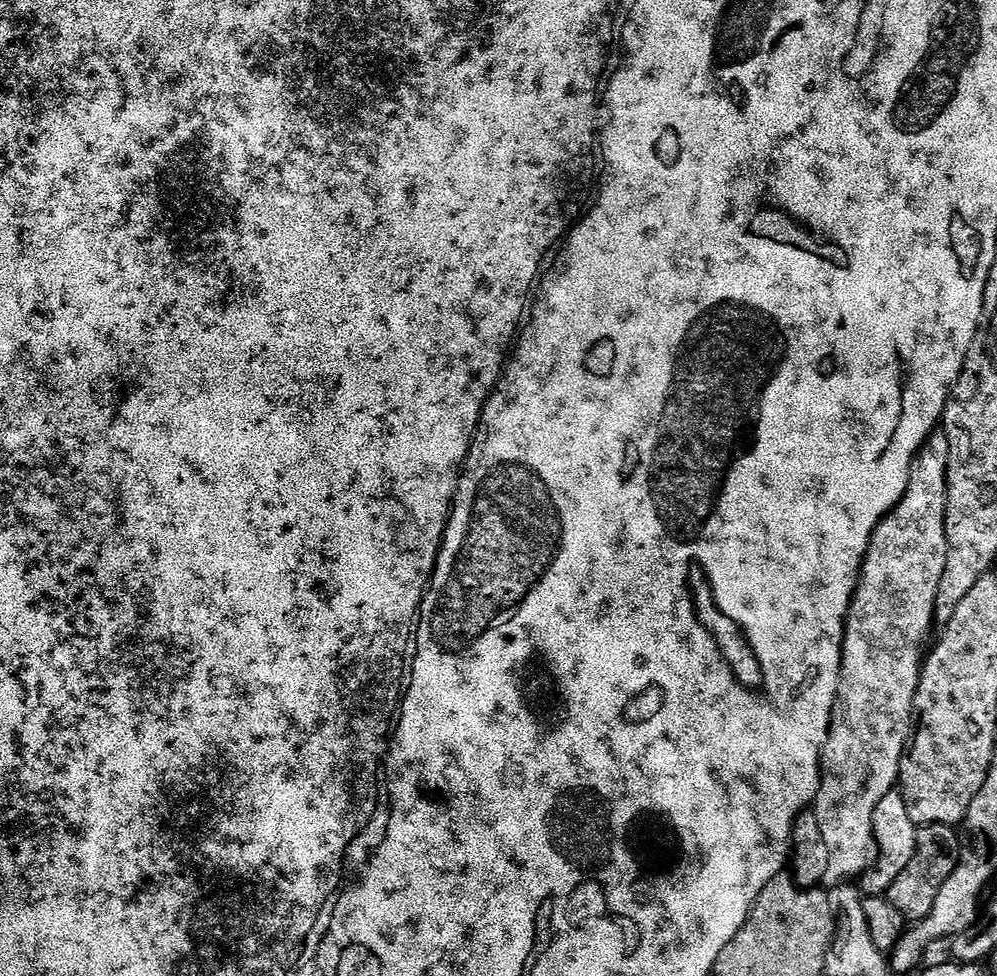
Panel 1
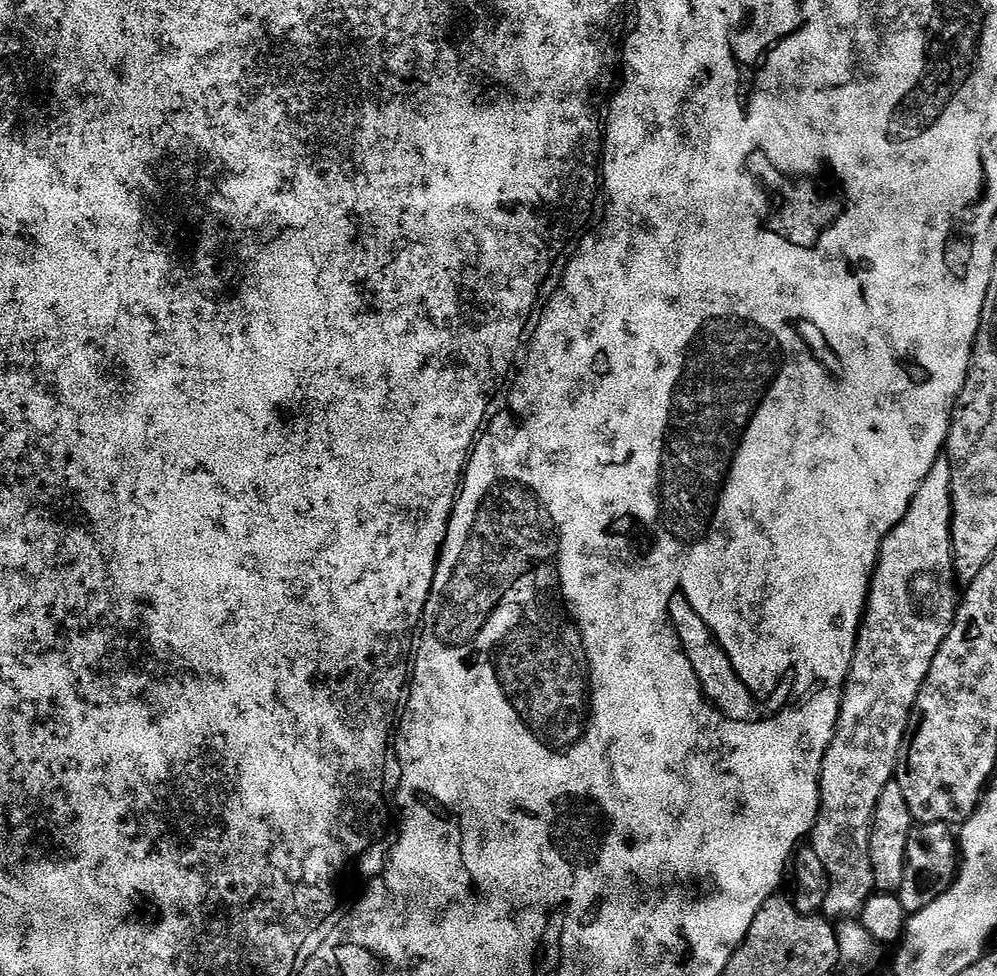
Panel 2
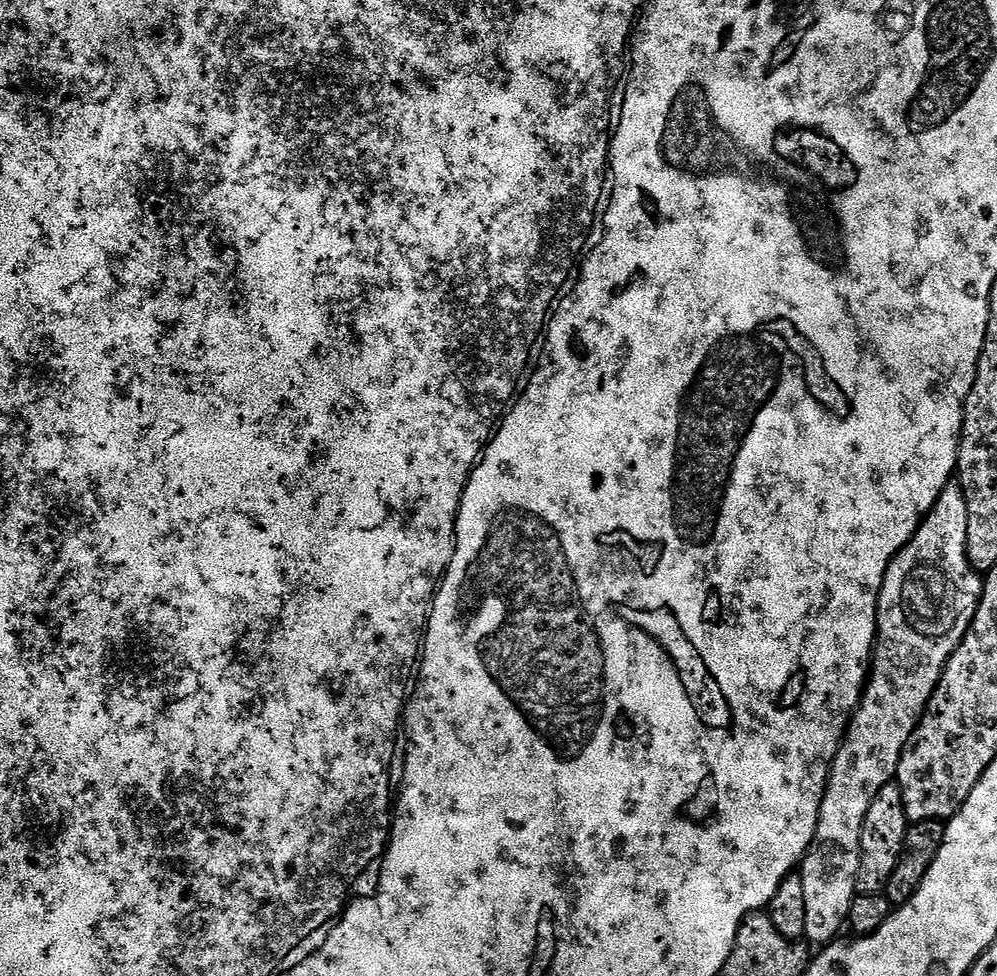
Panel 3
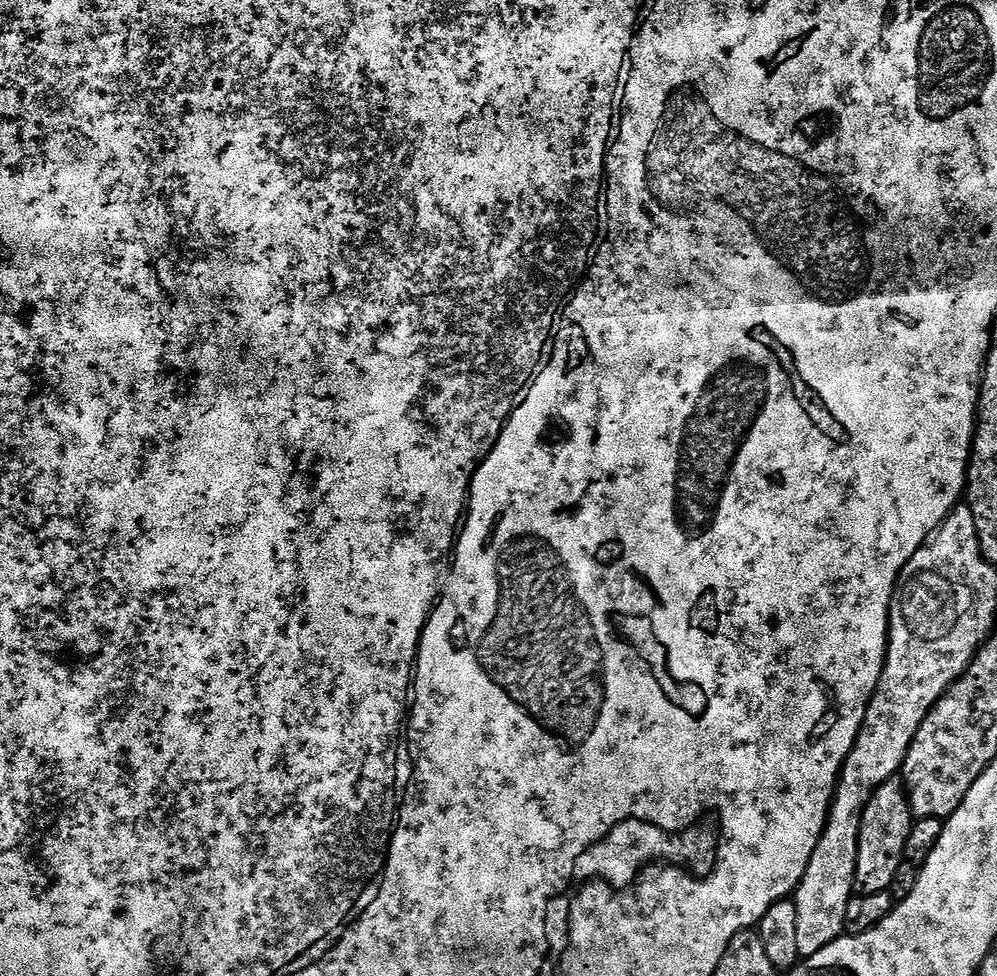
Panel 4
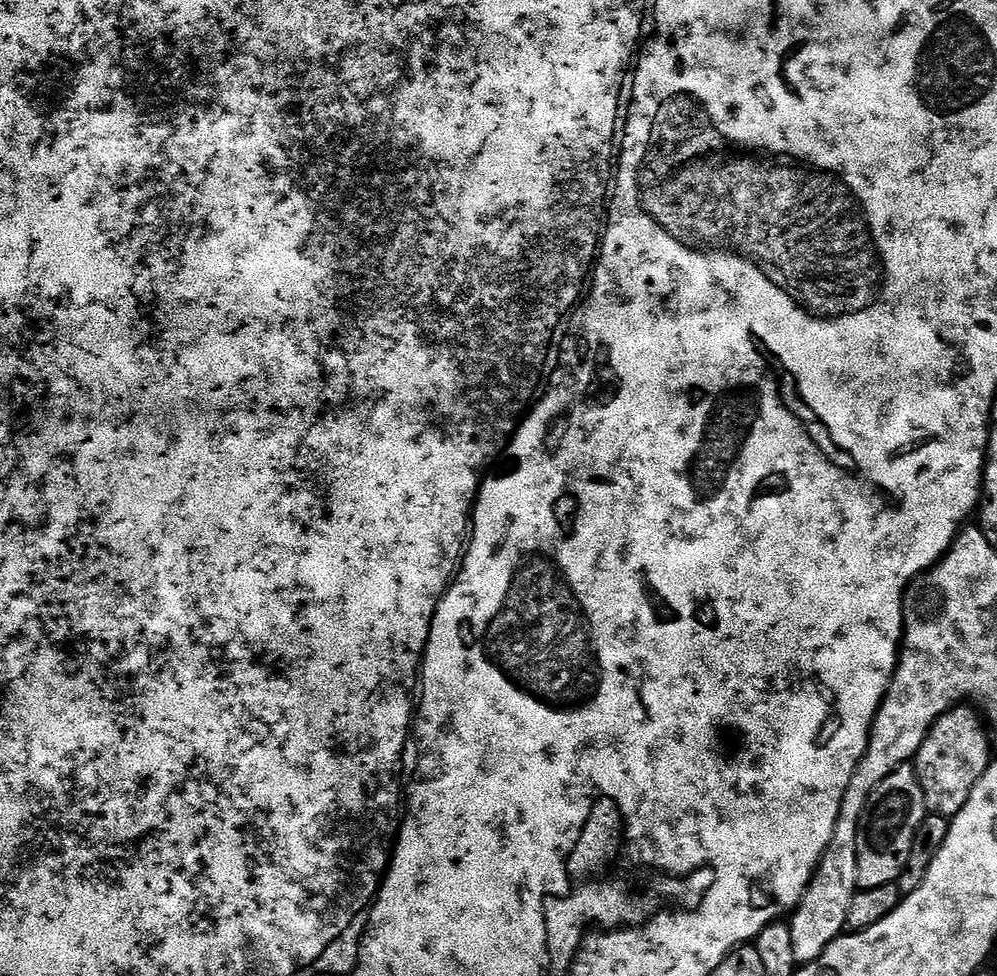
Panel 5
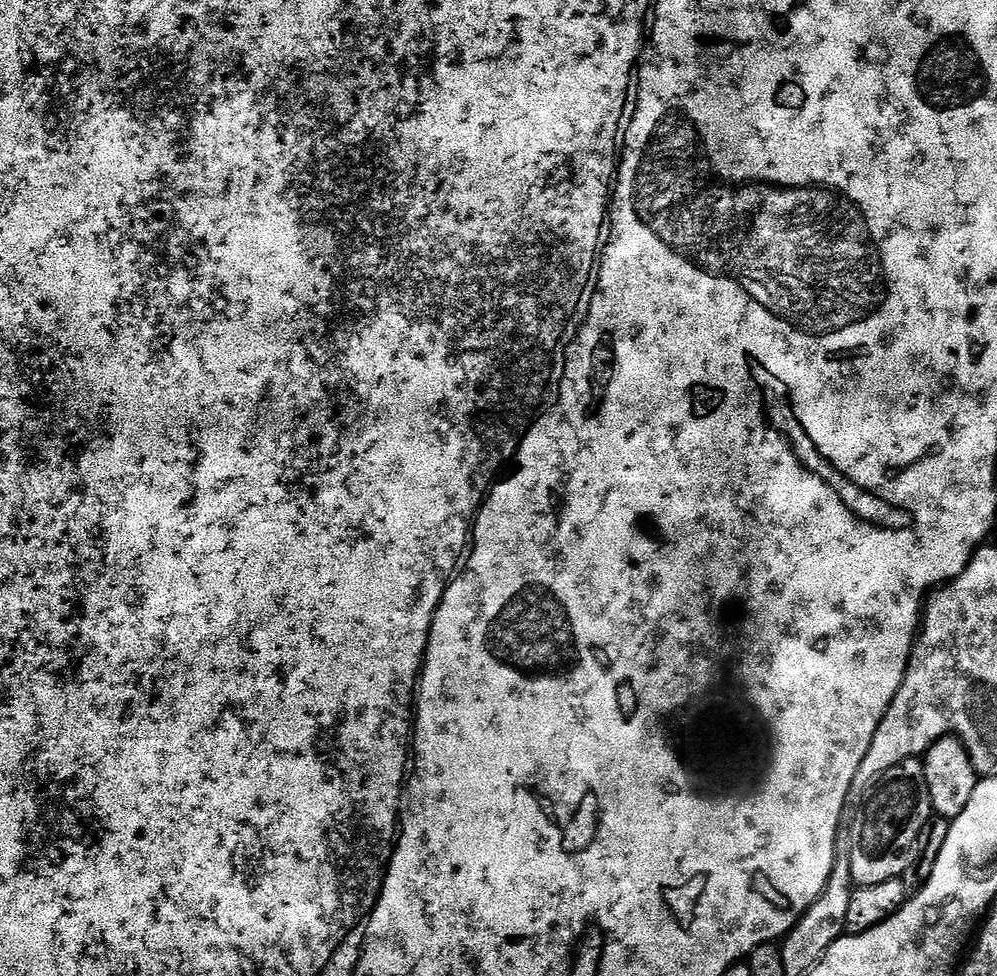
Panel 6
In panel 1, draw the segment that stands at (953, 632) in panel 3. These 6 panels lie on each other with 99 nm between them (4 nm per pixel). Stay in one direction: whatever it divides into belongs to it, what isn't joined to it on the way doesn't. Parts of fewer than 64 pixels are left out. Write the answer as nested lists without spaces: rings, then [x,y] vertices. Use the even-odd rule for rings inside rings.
[[[937,430],[928,437],[924,447],[916,456],[912,464],[912,473],[906,494],[898,502],[892,513],[879,524],[868,544],[868,553],[864,564],[860,568],[860,582],[856,585],[856,593],[852,596],[852,605],[848,608],[848,619],[844,622],[844,649],[842,650],[842,666],[840,667],[840,685],[832,711],[832,721],[828,737],[824,743],[824,752],[820,755],[820,789],[814,801],[814,811],[818,818],[818,826],[822,826],[822,838],[826,838],[826,846],[830,846],[830,866],[826,866],[824,884],[835,886],[851,881],[852,876],[860,876],[869,871],[880,857],[880,851],[874,838],[874,809],[878,802],[886,798],[897,787],[900,779],[900,763],[904,757],[904,750],[908,746],[908,739],[912,737],[912,707],[916,691],[920,685],[920,670],[924,667],[926,649],[929,647],[928,635],[934,629],[936,618],[936,599],[938,598],[938,582],[942,582],[942,570],[946,570],[946,502],[948,501],[948,463],[950,462],[950,442],[943,430]]]

